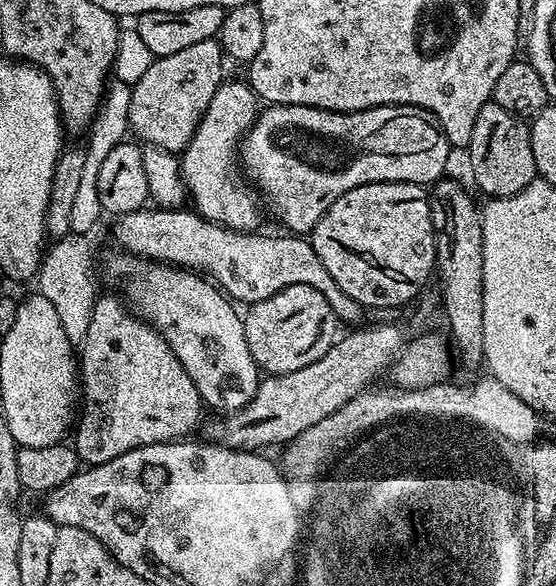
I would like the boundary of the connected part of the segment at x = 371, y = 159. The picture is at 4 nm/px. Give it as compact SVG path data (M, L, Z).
M270 104L258 111L256 120L245 133L239 160L247 176L249 171L248 179L256 185L260 195L269 199L274 214L289 227L286 229L293 234L309 234L325 211L340 196L347 194L347 190L383 182L436 184L446 175L449 152L451 145L441 123L425 108L417 108L414 104L384 104L366 112L332 112L311 106Z

